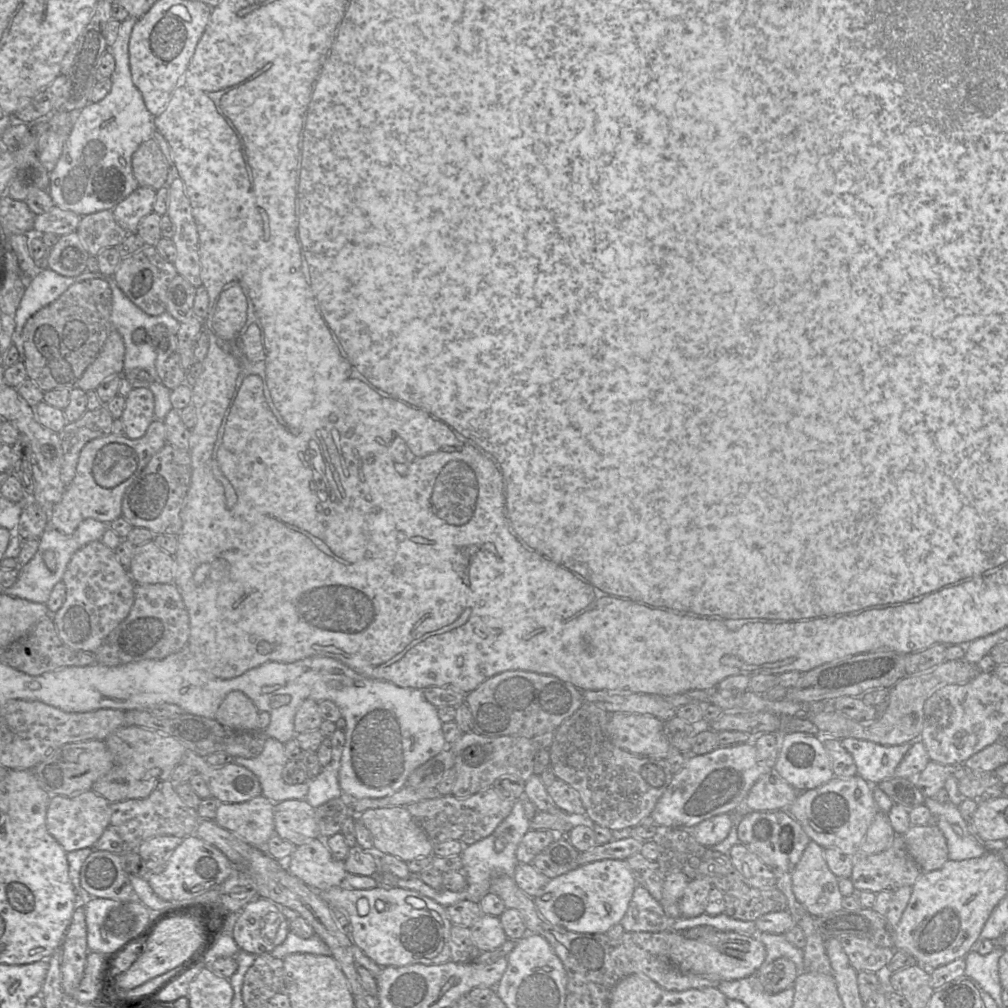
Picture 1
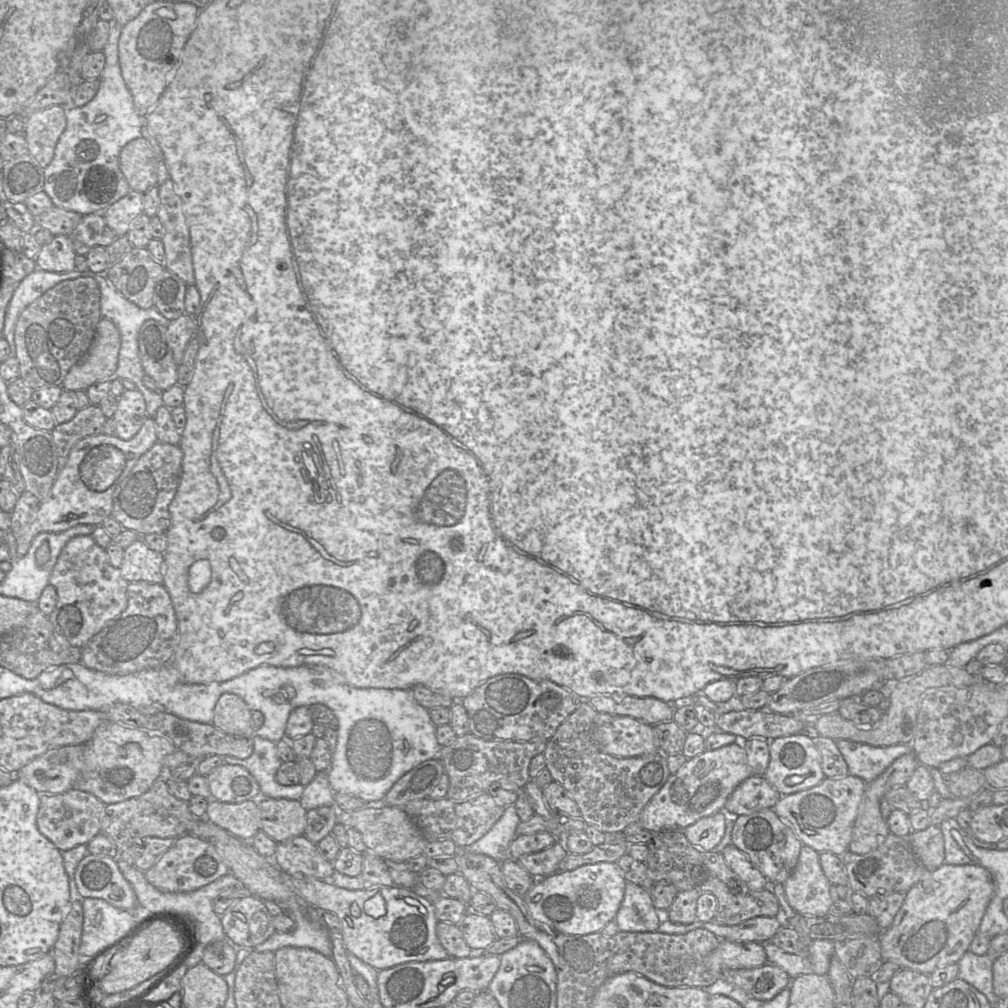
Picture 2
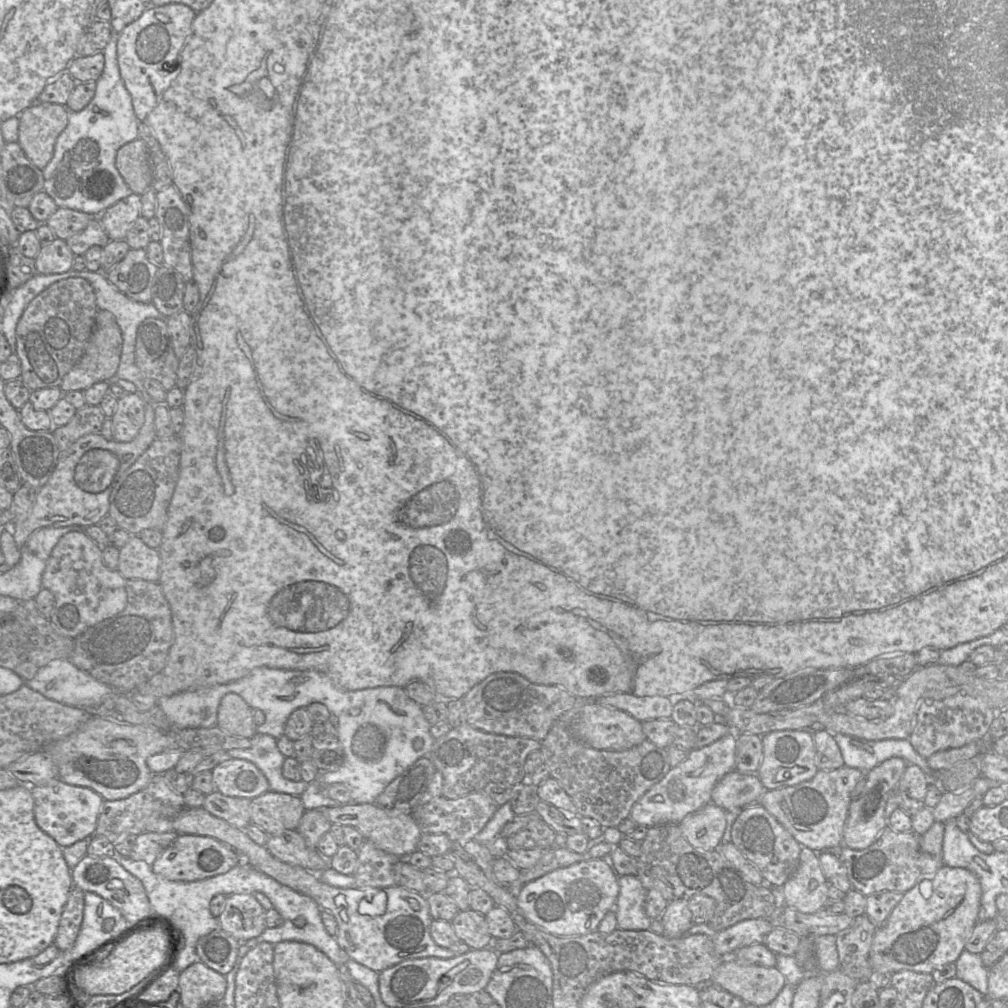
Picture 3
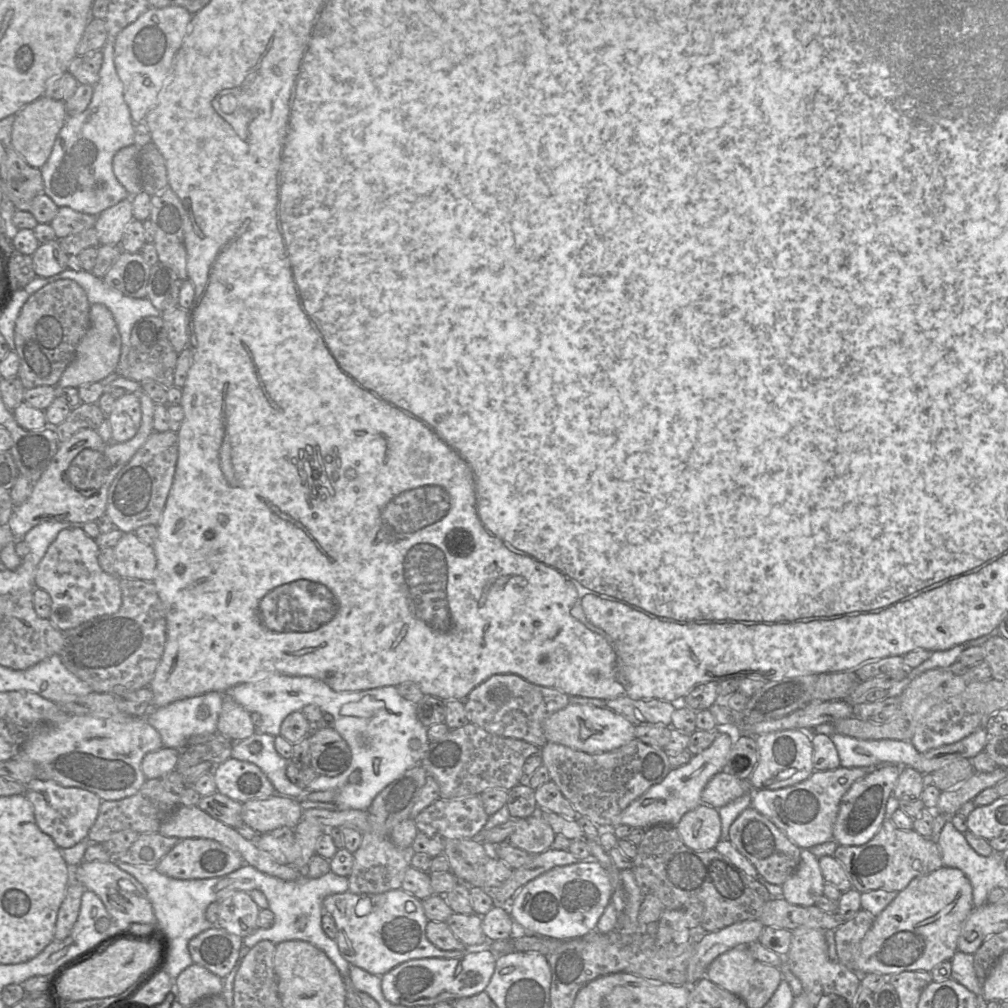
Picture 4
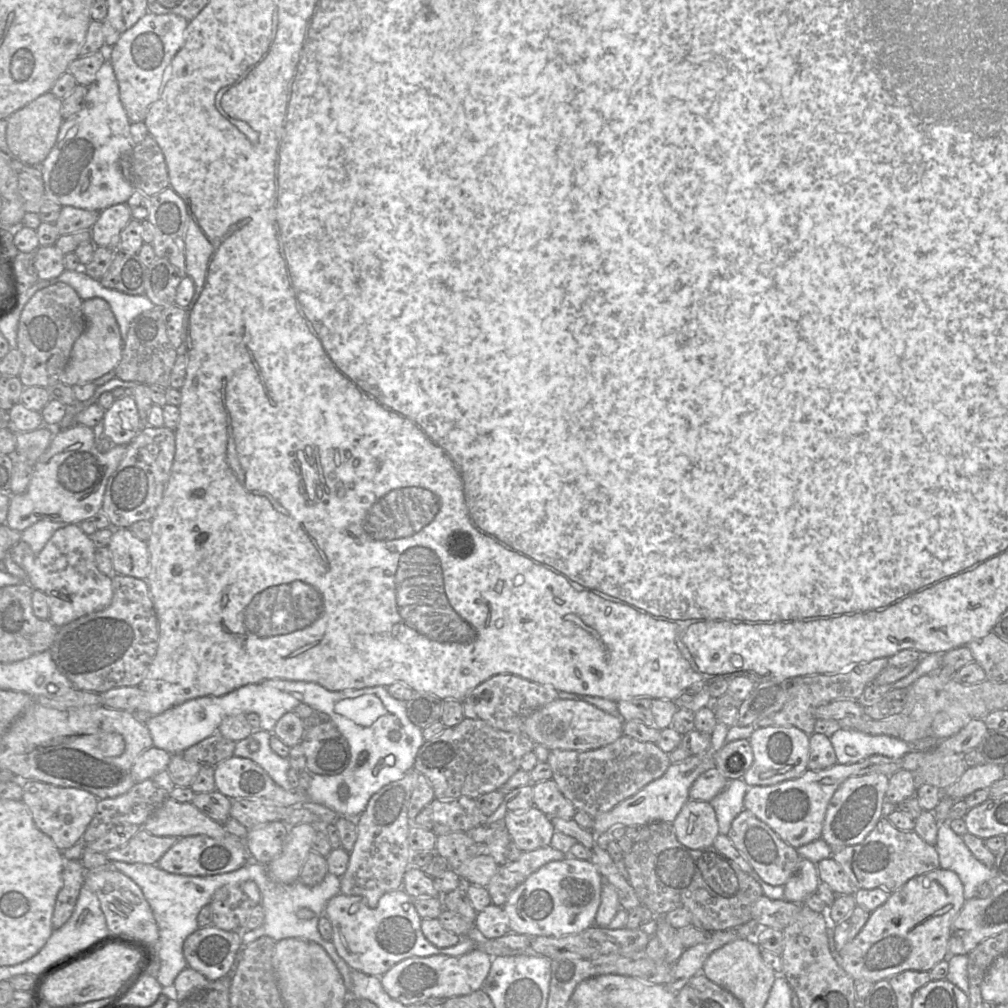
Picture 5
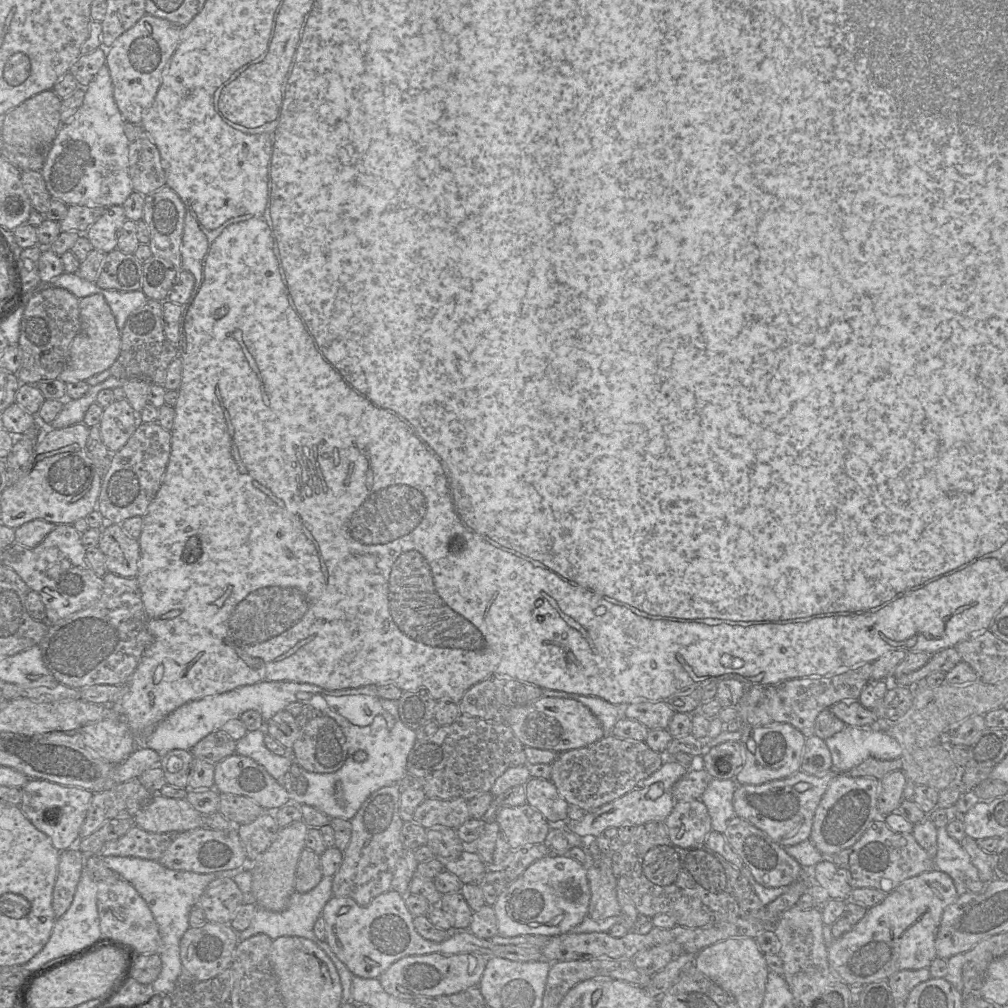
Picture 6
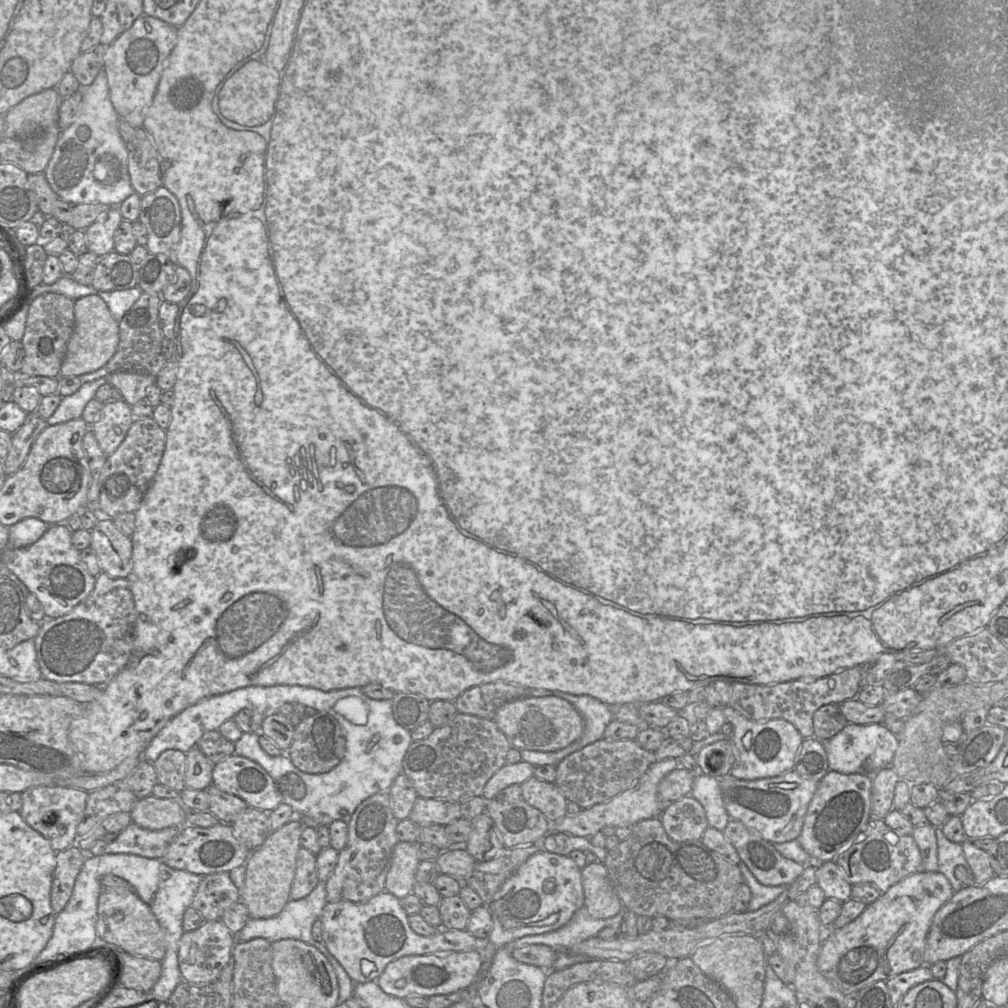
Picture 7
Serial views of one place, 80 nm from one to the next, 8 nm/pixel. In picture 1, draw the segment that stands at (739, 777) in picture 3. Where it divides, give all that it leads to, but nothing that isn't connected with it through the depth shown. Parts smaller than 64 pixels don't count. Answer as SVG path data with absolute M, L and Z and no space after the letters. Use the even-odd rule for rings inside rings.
M771 771L757 780L735 811L744 816L752 811L787 810L800 793L780 775Z

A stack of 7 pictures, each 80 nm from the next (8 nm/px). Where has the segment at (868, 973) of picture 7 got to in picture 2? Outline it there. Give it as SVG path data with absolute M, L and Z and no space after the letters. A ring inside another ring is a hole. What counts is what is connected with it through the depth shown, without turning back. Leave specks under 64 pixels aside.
M943 863L927 872L907 891L892 925L879 935L883 961L927 975L937 968L958 963L969 950L993 894L992 875L982 866Z

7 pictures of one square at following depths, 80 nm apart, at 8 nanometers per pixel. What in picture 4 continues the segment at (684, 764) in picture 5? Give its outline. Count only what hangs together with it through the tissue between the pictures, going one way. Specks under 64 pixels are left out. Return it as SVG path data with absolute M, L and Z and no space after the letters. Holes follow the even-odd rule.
M738 722L734 726L719 727L720 733L707 749L692 756L687 764L671 769L659 784L650 787L632 801L614 818L614 828L618 825L627 825L631 828L650 828L655 825L676 826L684 814L702 803L701 795L707 783L714 775L723 771L731 747L740 736L737 729Z

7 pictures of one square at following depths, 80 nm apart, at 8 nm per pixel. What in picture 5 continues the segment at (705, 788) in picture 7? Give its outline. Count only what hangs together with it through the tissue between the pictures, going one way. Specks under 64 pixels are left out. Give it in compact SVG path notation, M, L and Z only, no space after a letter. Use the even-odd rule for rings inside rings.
M743 779L728 780L725 789L709 802L716 813L719 834L727 835L733 820L745 809L744 797L748 790Z

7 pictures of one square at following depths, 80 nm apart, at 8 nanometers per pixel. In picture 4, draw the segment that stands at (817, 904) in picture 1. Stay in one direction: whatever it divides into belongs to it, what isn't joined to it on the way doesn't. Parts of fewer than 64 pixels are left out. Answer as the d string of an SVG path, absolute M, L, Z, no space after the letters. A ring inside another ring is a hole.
M802 849L798 869L781 886L783 897L788 903L810 907L815 905L819 897L824 896L824 884L819 858L809 849Z

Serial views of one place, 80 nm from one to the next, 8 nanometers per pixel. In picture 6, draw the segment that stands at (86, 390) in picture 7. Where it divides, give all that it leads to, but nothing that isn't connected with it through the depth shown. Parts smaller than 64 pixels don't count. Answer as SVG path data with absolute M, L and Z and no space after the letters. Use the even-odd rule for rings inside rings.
M110 376L108 379L94 386L90 386L88 392L78 399L66 399L64 406L58 416L46 427L49 429L62 429L83 421L85 412L92 403L97 403L98 393L103 389L121 387L123 381L129 379L118 379Z

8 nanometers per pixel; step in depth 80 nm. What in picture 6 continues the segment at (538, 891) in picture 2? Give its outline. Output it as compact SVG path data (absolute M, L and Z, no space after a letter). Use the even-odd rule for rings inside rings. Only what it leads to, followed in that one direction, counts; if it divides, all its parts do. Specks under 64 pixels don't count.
M549 854L532 863L498 897L494 908L498 935L558 936L566 934L588 915L591 891L587 867L569 855Z

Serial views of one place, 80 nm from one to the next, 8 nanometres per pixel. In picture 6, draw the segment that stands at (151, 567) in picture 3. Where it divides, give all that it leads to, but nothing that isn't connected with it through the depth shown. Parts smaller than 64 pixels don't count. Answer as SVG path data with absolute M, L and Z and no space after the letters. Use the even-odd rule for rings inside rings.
M106 523L101 529L98 548L106 557L108 572L122 577L136 577L141 549L138 539L128 536L120 524Z

